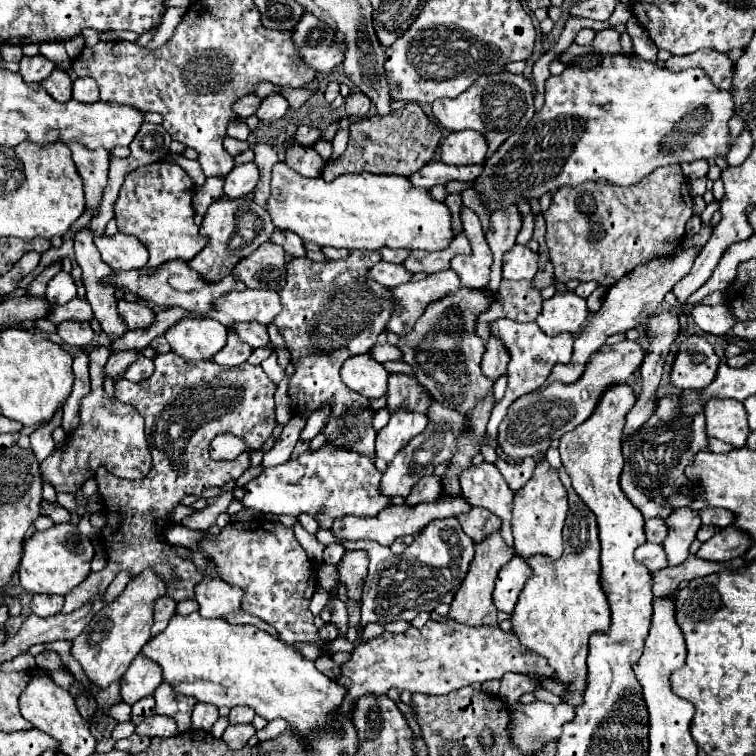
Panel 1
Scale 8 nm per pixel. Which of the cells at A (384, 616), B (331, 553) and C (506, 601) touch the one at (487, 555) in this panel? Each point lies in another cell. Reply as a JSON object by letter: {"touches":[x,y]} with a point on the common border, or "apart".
{"A":{"touches":[465,574]},"B":"apart","C":{"touches":[494,583]}}

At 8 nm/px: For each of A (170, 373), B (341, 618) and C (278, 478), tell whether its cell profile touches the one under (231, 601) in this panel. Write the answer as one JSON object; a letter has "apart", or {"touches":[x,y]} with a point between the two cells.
{"A":{"touches":[200,581]},"B":"apart","C":"apart"}

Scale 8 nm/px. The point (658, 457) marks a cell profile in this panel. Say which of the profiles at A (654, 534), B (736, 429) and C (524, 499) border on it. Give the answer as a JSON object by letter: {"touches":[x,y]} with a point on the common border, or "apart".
{"A":{"touches":[655,517]},"B":{"touches":[704,426]},"C":"apart"}

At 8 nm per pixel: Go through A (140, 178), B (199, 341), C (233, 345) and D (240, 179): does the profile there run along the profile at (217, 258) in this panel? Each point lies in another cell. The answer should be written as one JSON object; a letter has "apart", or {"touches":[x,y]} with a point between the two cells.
{"A":{"touches":[204,247]},"B":"apart","C":"apart","D":{"touches":[232,198]}}

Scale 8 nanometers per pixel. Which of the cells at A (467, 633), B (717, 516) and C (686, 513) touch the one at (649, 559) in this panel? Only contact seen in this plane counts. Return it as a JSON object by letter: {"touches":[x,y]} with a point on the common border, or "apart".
{"A":"apart","B":"apart","C":{"touches":[665,554]}}

